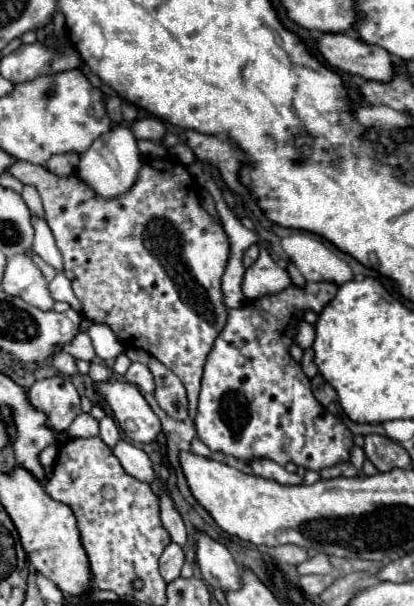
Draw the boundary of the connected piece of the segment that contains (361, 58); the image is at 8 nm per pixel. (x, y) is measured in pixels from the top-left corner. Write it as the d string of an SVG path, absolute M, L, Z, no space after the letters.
M323 33L315 39L315 47L333 69L371 81L389 81L393 77L391 55L377 45L361 43L351 33Z

